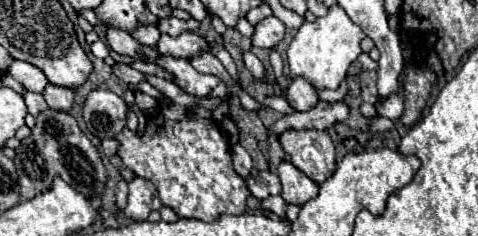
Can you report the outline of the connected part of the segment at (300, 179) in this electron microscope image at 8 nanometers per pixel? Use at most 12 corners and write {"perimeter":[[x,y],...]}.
{"perimeter":[[292,162],[278,166],[282,198],[306,204],[318,196],[318,184]]}

